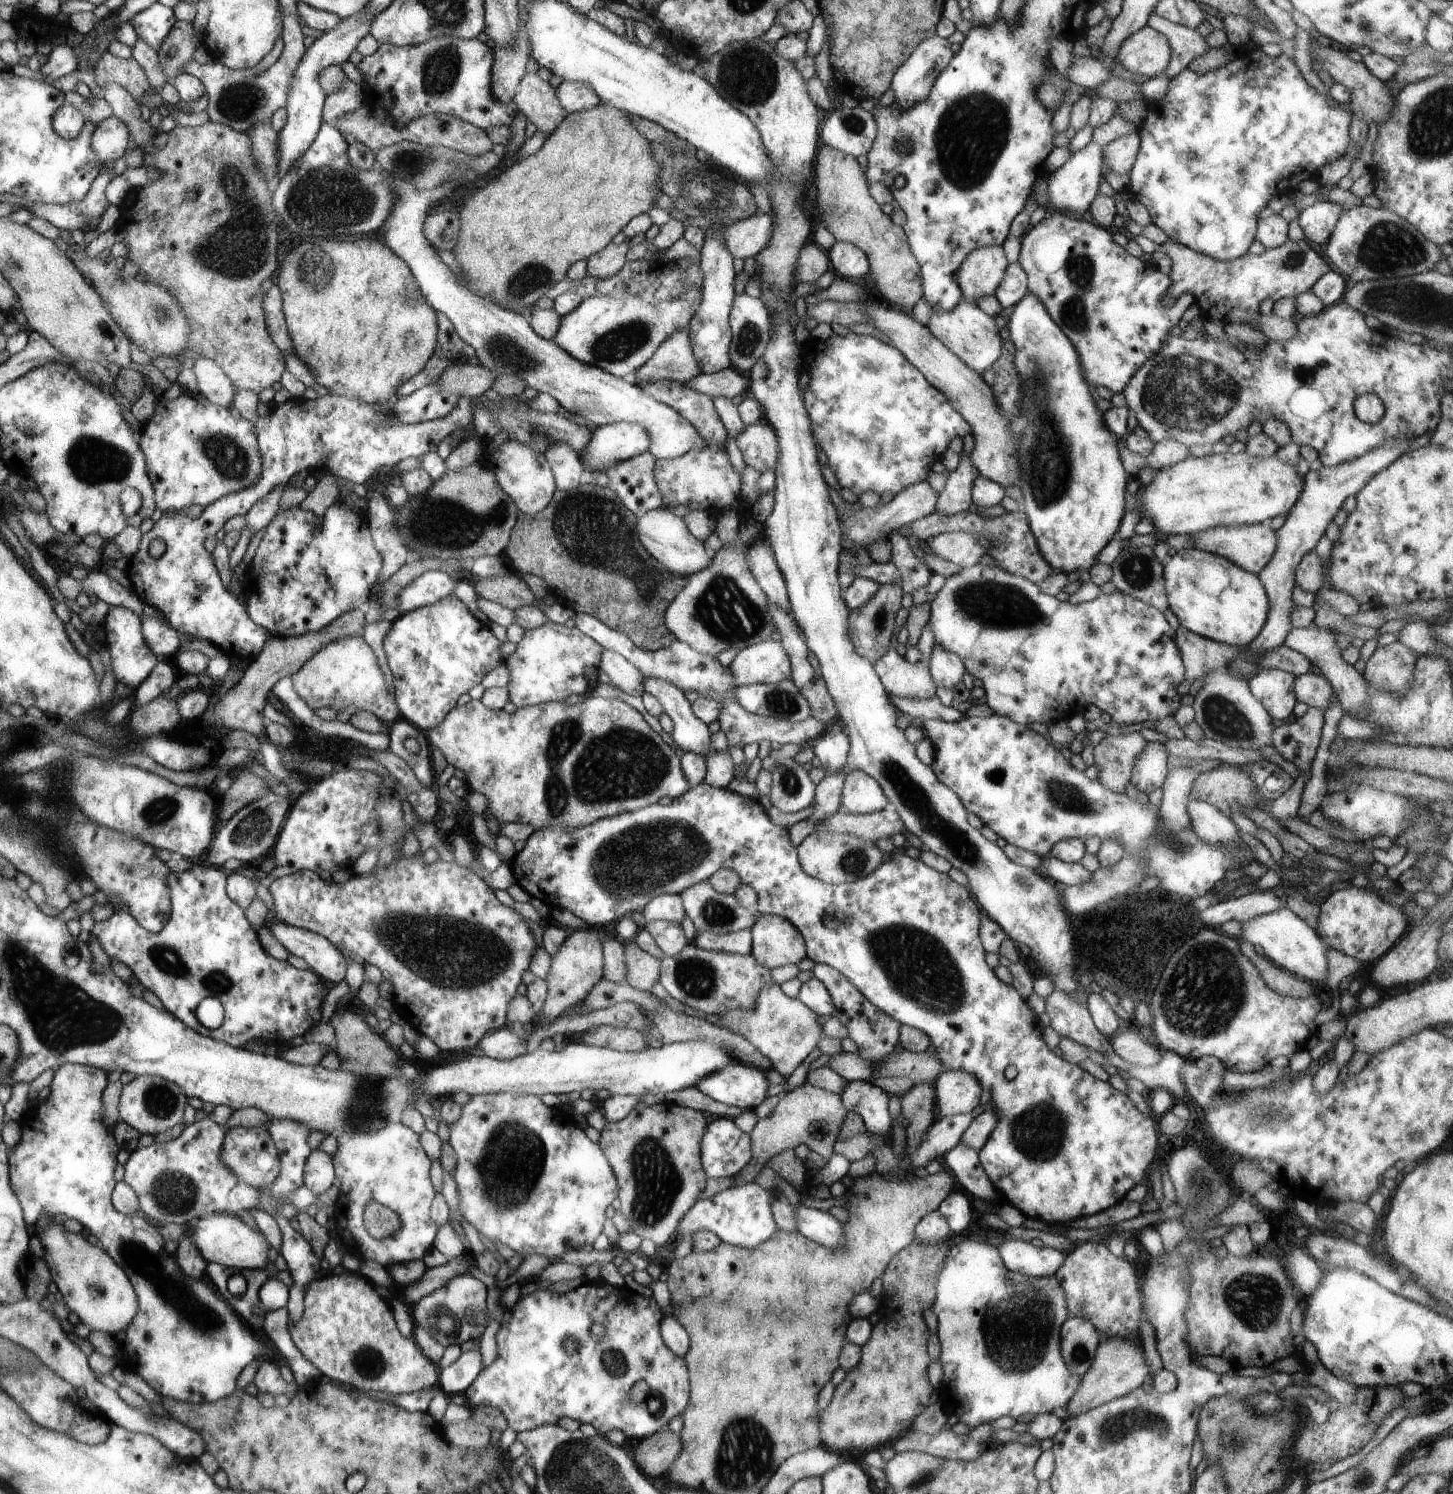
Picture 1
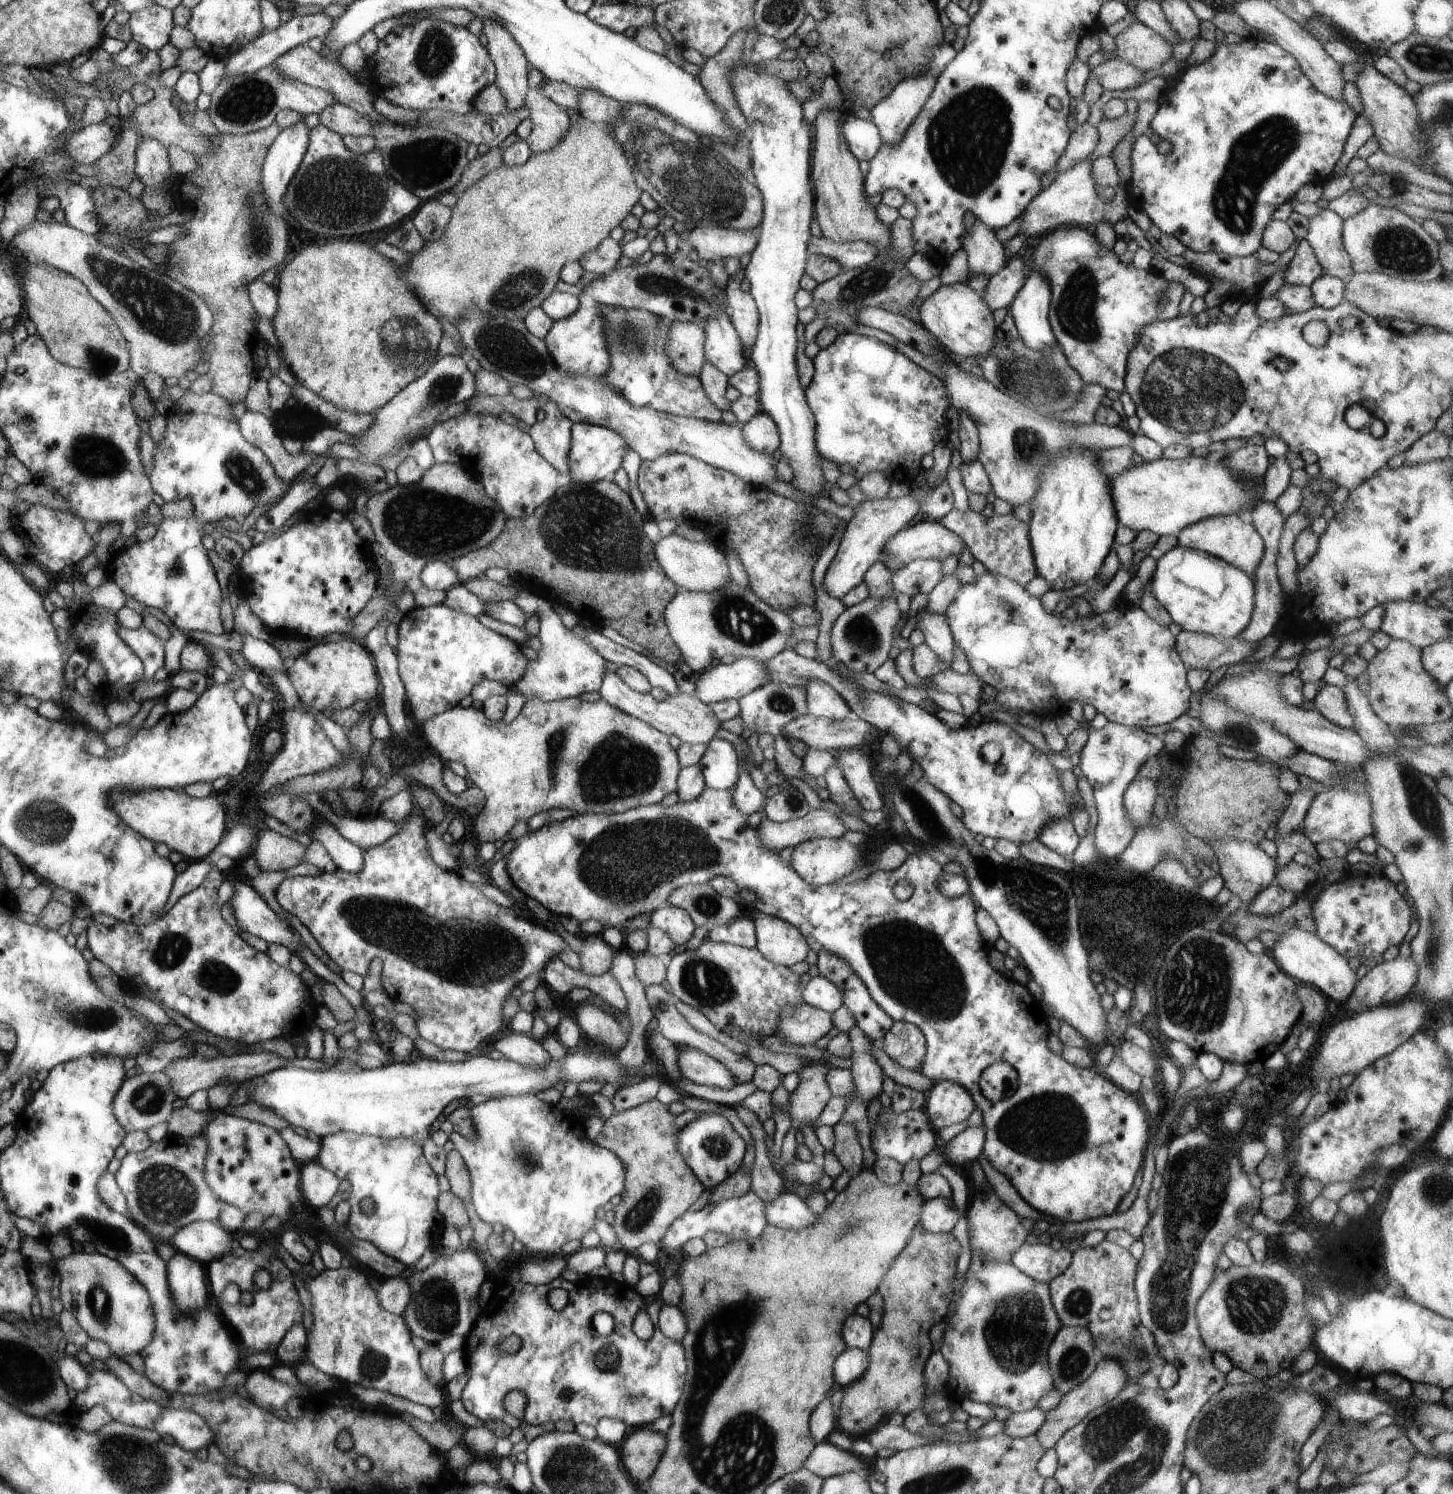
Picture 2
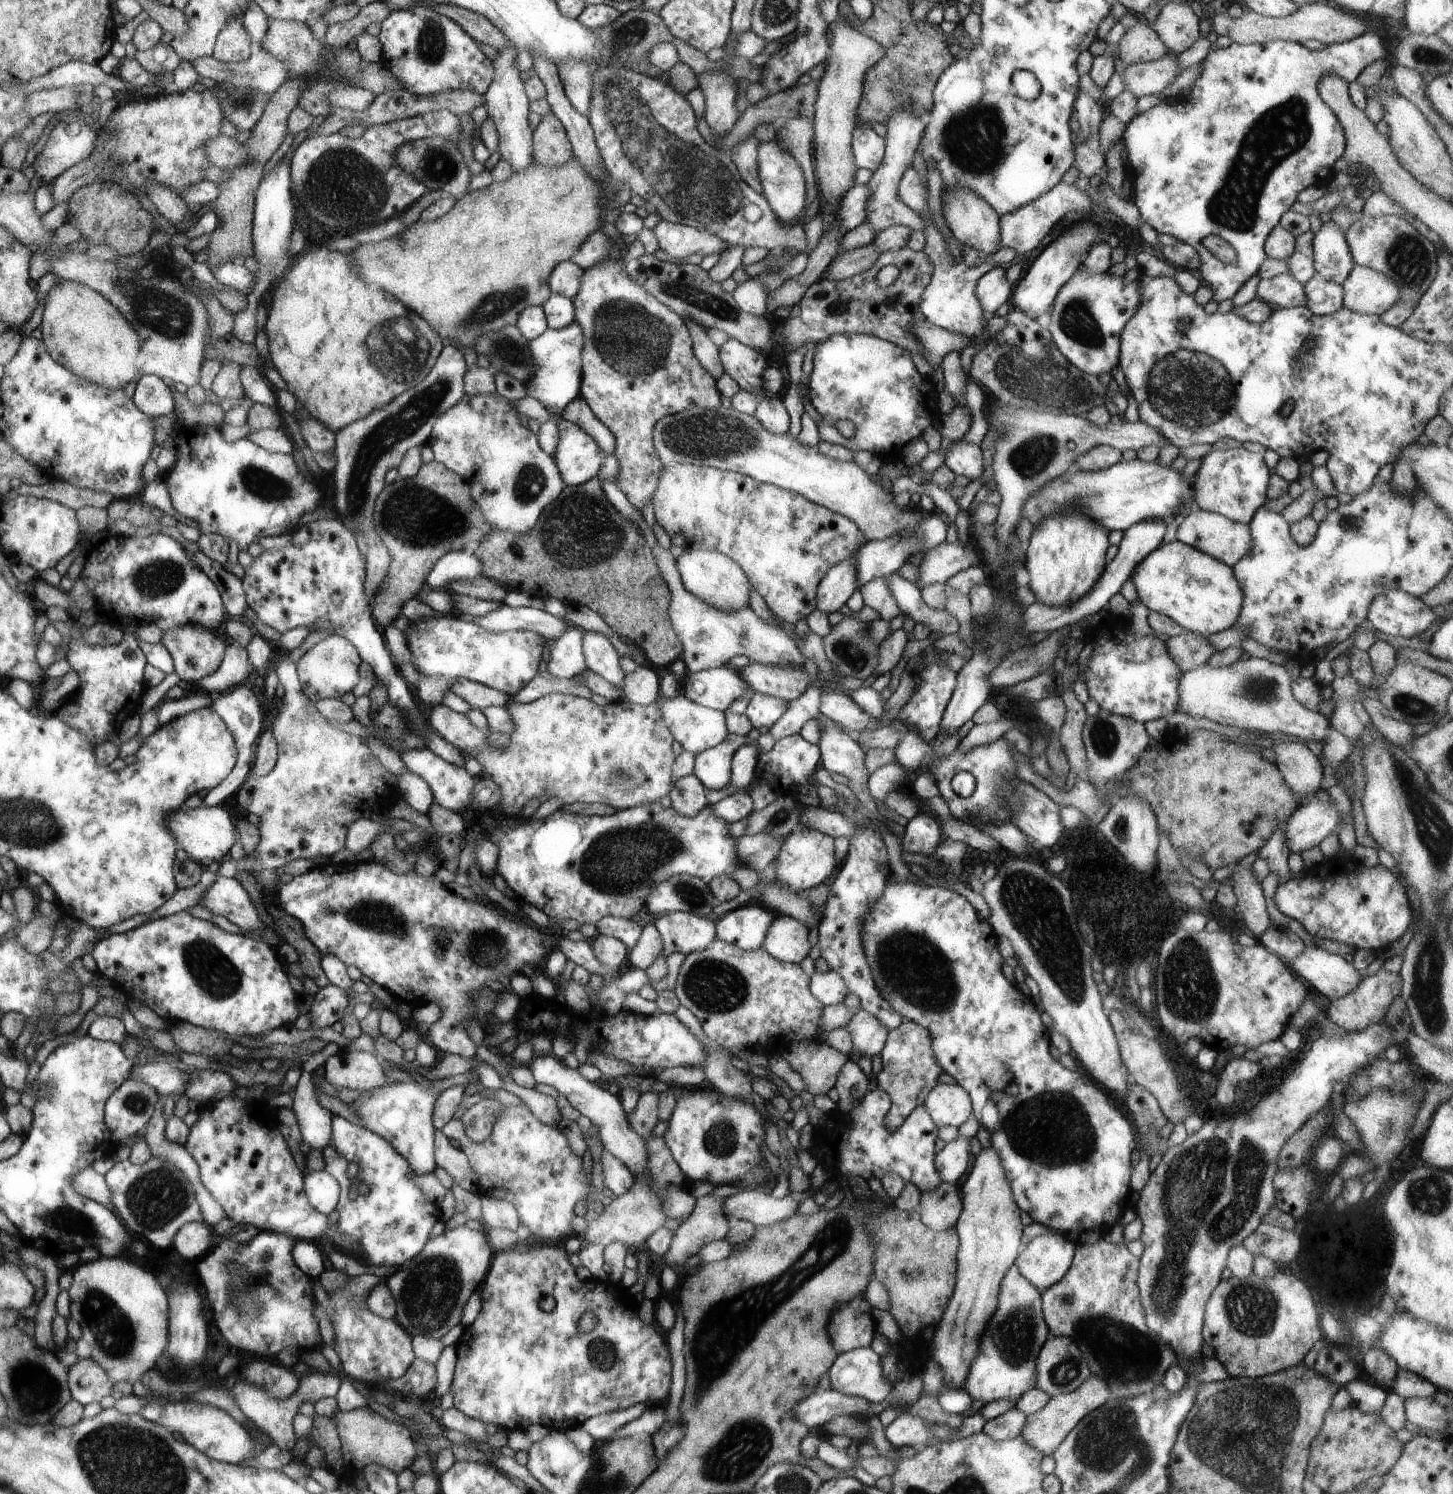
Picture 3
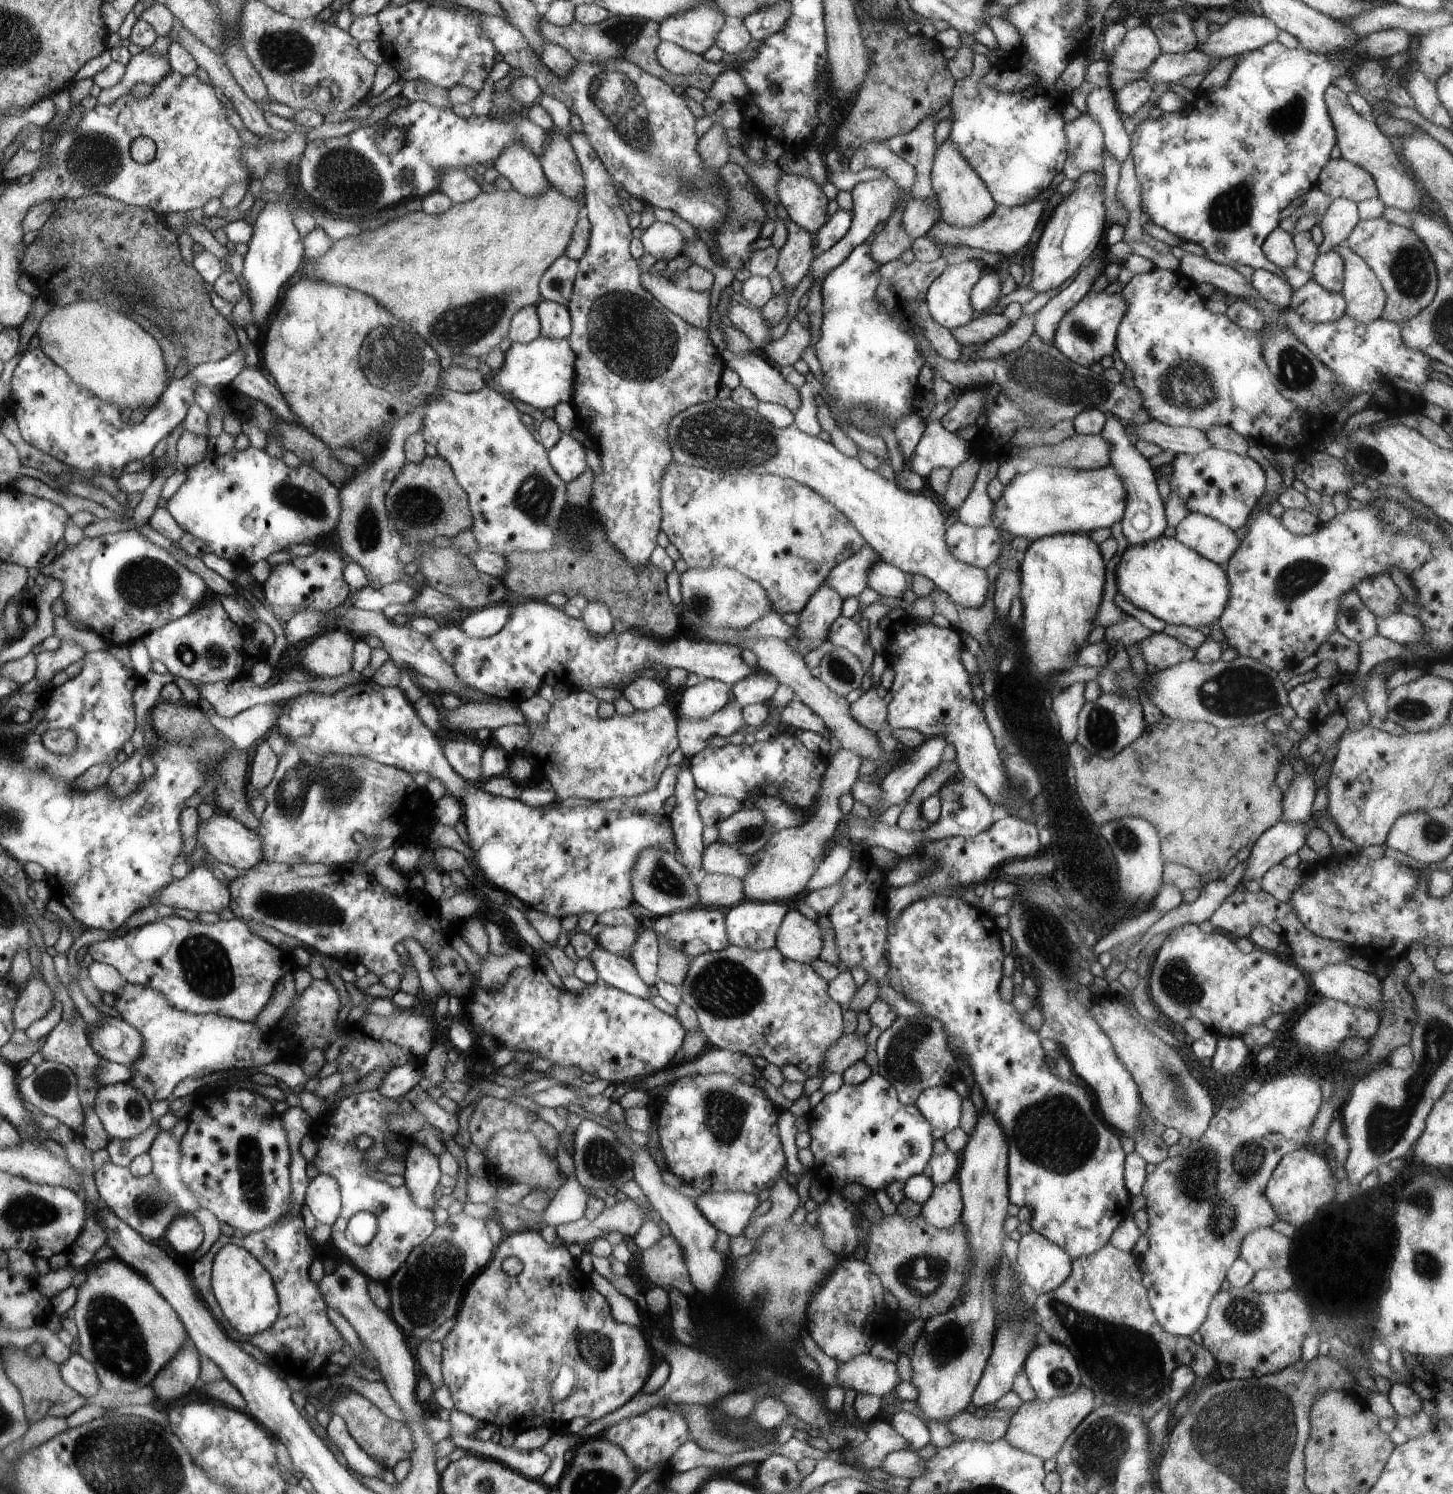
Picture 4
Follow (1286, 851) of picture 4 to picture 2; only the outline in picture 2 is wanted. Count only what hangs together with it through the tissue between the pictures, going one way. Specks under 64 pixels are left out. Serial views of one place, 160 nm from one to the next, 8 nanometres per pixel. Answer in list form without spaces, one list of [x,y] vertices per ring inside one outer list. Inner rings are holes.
[[[1334,785],[1328,792],[1316,794],[1306,811],[1302,828],[1312,844],[1324,841],[1342,841],[1357,844],[1365,836],[1373,834],[1372,803],[1368,793],[1349,793]]]

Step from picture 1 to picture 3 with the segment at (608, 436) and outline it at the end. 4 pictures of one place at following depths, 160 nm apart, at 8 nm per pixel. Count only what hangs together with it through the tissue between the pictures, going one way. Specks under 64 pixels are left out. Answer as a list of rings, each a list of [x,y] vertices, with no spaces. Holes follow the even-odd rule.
[[[560,420],[560,442],[553,459],[560,468],[565,485],[580,486],[598,477],[606,457],[598,443],[574,422]]]

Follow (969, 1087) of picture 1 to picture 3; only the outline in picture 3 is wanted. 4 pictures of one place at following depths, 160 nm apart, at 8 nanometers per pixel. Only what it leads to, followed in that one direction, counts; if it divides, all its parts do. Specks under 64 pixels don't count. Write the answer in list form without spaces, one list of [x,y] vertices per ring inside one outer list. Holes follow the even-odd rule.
[[[939,1083],[930,1090],[923,1106],[938,1128],[946,1125],[959,1128],[973,1115],[970,1096],[956,1084]]]

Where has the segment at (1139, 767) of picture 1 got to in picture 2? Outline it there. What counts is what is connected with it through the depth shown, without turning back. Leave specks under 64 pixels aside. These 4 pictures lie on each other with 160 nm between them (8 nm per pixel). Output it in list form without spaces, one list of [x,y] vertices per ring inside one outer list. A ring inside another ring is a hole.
[[[1135,778],[1124,791],[1123,794],[1123,805],[1126,812],[1130,815],[1130,818],[1138,825],[1138,830],[1140,826],[1144,826],[1142,823],[1147,821],[1147,819],[1153,814],[1154,802],[1156,802],[1156,797],[1159,795],[1156,781],[1152,779],[1145,778]]]

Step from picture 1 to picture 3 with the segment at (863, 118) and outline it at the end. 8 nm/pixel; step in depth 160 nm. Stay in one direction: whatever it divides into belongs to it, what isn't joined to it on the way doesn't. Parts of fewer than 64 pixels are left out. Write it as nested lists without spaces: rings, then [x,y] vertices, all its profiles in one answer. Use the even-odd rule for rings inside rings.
[[[858,122],[854,128],[851,150],[854,164],[858,169],[868,168],[874,173],[882,164],[885,138],[878,135],[868,124]]]

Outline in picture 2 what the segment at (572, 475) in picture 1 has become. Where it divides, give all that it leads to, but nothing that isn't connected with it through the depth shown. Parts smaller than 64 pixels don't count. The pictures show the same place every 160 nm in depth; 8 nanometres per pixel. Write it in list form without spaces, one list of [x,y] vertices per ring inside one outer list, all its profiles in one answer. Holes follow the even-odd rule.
[[[546,401],[542,422],[535,422],[530,434],[536,449],[563,475],[569,476],[568,451],[571,447],[571,426],[573,422],[563,415],[556,403]]]

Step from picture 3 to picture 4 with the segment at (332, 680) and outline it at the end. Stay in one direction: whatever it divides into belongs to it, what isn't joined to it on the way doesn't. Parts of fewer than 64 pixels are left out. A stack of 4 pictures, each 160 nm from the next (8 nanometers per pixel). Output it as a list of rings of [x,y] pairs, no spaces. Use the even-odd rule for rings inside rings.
[[[332,628],[317,635],[302,654],[302,666],[312,678],[336,678],[351,671],[356,644],[354,634]]]

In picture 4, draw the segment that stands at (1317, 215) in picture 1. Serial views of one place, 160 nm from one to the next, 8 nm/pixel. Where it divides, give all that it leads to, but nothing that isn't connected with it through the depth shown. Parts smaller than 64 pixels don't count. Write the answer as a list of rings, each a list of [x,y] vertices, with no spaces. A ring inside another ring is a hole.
[[[1330,248],[1328,252],[1319,252],[1314,260],[1313,280],[1330,292],[1342,293],[1344,262],[1342,256]]]

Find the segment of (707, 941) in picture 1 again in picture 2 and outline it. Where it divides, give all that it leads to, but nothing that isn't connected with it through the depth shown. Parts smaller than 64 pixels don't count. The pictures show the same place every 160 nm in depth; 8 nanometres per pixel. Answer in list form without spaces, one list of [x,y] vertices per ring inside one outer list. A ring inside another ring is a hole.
[[[745,913],[737,920],[710,929],[706,938],[714,942],[732,943],[733,945],[754,948],[757,943],[755,922]]]

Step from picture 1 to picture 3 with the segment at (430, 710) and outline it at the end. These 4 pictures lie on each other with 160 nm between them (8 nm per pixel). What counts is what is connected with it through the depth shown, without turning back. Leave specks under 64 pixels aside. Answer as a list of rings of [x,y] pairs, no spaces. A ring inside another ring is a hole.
[[[444,615],[421,619],[416,623],[409,621],[405,635],[415,664],[420,669],[416,694],[428,705],[442,704],[443,697],[452,690],[453,683],[462,679],[504,692],[512,698],[536,676],[544,650],[550,650],[555,642],[534,631],[496,633]]]

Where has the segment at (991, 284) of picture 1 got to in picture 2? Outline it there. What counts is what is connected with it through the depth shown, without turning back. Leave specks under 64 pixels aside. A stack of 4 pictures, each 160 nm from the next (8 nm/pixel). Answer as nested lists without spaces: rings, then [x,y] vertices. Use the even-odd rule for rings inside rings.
[[[976,221],[973,228],[962,237],[962,250],[966,251],[970,278],[974,273],[996,274],[1008,262],[1003,242],[996,237],[996,230]]]

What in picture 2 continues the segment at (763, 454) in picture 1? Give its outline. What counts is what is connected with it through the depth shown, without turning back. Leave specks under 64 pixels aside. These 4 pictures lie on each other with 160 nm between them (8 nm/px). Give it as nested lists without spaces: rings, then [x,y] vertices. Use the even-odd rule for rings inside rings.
[[[761,410],[744,424],[745,438],[749,445],[758,452],[778,454],[781,443],[778,427],[773,418]]]

